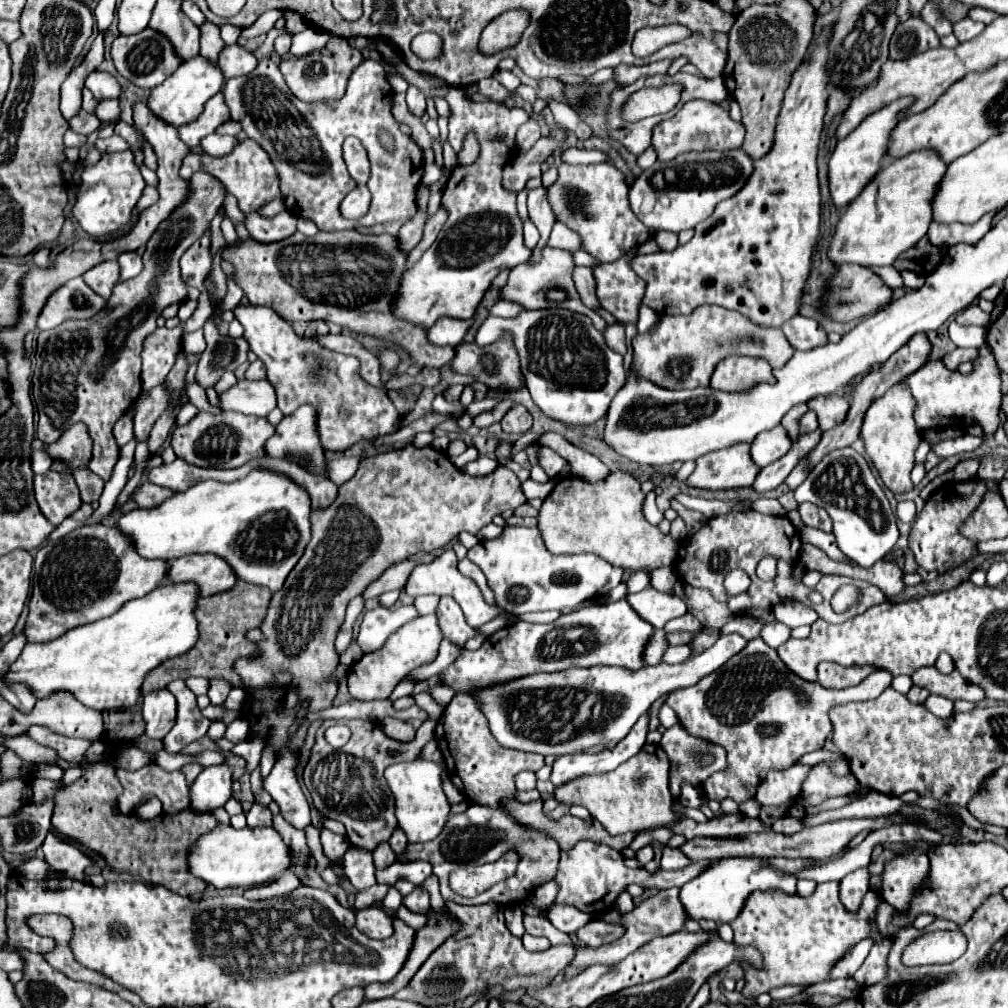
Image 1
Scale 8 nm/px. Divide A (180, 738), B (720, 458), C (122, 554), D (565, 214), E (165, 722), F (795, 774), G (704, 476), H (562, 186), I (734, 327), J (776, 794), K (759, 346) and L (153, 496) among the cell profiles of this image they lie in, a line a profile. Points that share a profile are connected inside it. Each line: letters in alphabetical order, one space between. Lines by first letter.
A
B G
C
D H
E
F J
I K
L

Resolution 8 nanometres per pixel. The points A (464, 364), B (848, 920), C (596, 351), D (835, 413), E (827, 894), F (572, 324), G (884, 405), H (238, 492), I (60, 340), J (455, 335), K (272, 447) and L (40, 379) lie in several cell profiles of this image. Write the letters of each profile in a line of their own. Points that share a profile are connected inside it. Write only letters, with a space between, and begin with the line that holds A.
A
B E
C F
D
G
H
I L
J
K

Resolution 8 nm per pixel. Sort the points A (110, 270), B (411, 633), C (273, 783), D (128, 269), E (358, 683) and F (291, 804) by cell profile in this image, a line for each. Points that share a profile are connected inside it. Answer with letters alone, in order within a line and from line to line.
A
B E
C F
D

